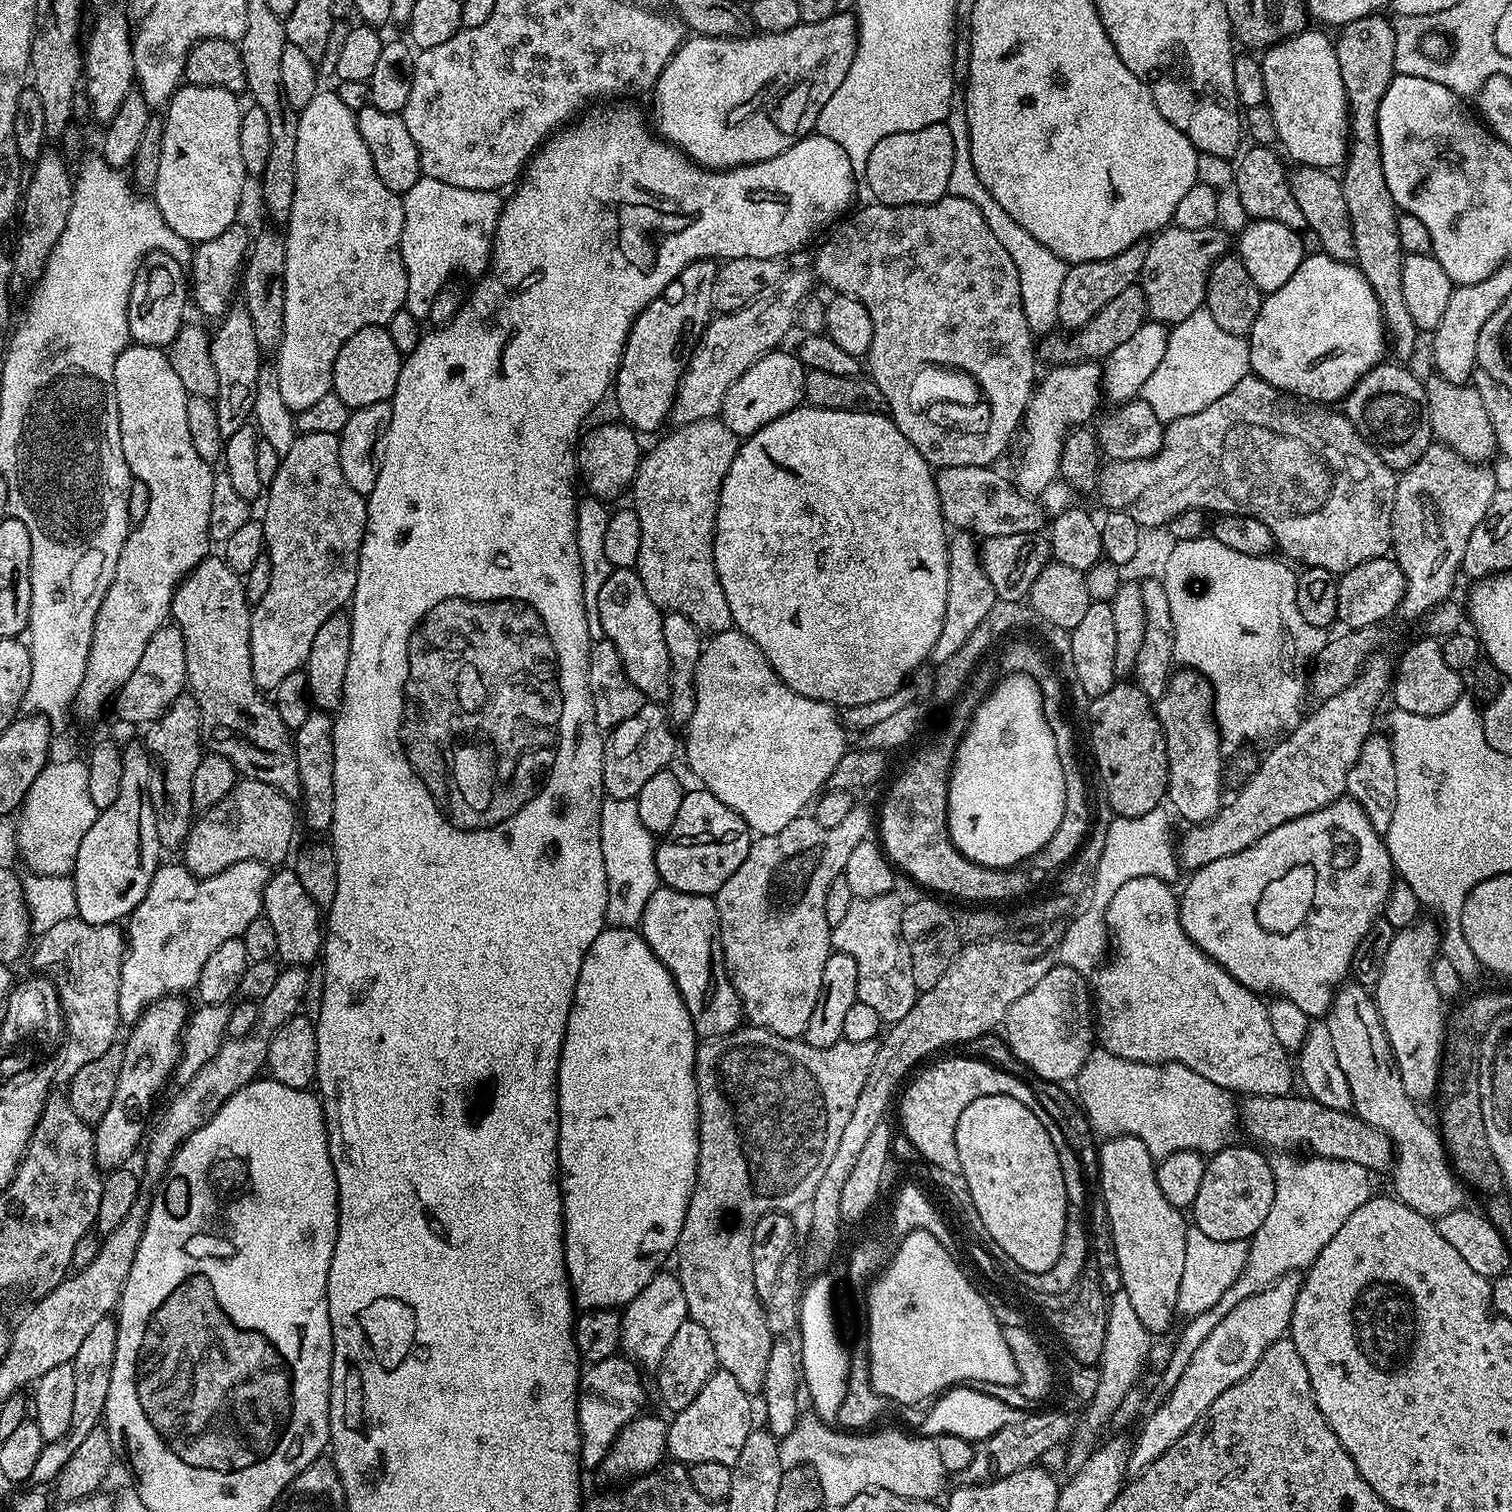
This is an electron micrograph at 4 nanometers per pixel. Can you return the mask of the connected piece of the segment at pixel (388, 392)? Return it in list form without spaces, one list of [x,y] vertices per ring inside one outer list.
[[[369,324],[358,330],[358,334],[350,334],[342,350],[338,350],[338,358],[334,358],[332,367],[332,391],[350,410],[374,406],[374,402],[383,400],[391,401],[398,386],[401,363],[402,353],[394,346],[387,327]]]

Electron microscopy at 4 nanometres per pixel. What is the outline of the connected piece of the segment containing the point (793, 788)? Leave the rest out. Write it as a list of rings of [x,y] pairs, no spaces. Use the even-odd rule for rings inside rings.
[[[729,630],[715,633],[709,640],[712,641],[709,644],[707,641],[703,645],[700,661],[696,667],[694,714],[686,722],[688,737],[685,740],[683,737],[682,752],[688,755],[689,766],[692,767],[693,774],[700,779],[697,781],[712,792],[714,798],[726,802],[726,806],[730,806],[730,810],[737,812],[748,823],[749,829],[753,833],[761,836],[778,834],[778,830],[782,830],[782,826],[790,826],[790,822],[801,815],[815,801],[827,785],[830,774],[834,774],[834,766],[838,766],[838,762],[842,762],[846,745],[844,745],[844,728],[840,725],[841,713],[831,704],[814,698],[806,698],[802,694],[790,690],[790,686],[786,686],[786,682],[782,682],[782,678],[772,669],[766,654],[762,654],[762,650],[758,650],[756,643],[746,634],[742,634],[738,630]]]

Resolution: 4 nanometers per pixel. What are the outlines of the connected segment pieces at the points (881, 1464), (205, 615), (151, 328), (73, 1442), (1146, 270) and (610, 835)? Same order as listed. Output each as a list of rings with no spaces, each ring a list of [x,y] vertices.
[[[815,1414],[801,1415],[790,1434],[786,1434],[779,1441],[781,1466],[786,1469],[803,1463],[812,1465],[812,1469],[818,1474],[818,1482],[822,1482],[824,1504],[827,1507],[832,1507],[832,1510],[839,1510],[858,1494],[873,1488],[885,1488],[890,1490],[890,1494],[898,1494],[902,1498],[910,1498],[911,1500],[936,1500],[939,1497],[939,1492],[945,1491],[946,1473],[938,1458],[938,1446],[935,1439],[923,1434],[903,1436],[900,1432],[875,1432],[849,1434],[847,1431],[837,1430],[835,1427],[829,1426]]]
[[[206,558],[192,569],[172,596],[171,619],[184,636],[186,662],[188,663],[187,687],[200,703],[200,739],[209,753],[226,758],[241,777],[266,782],[274,786],[283,796],[300,796],[298,758],[293,733],[278,718],[278,710],[271,699],[257,688],[252,677],[252,655],[250,654],[250,605],[244,598],[244,581],[241,573],[230,570],[223,559]]]
[[[151,252],[140,263],[128,299],[128,335],[135,343],[167,349],[174,342],[180,325],[185,323],[184,307],[190,304],[190,280],[185,265],[170,254]]]
[[[109,1318],[98,1322],[86,1333],[81,1348],[75,1354],[71,1366],[74,1370],[73,1416],[70,1417],[70,1427],[60,1439],[47,1441],[34,1466],[32,1480],[35,1483],[53,1483],[60,1475],[66,1462],[70,1460],[79,1444],[90,1434],[92,1429],[99,1427],[103,1419],[106,1398],[109,1397],[110,1379],[113,1373],[114,1352],[116,1351],[116,1321]]]
[[[1169,226],[1155,233],[1154,239],[1148,244],[1146,266],[1142,266],[1138,281],[1146,294],[1149,317],[1161,324],[1175,326],[1205,307],[1208,276],[1220,257],[1228,251],[1228,236],[1220,226],[1202,230]]]
[[[605,799],[600,811],[600,841],[608,883],[605,921],[613,928],[635,929],[646,910],[650,894],[654,894],[661,883],[656,870],[657,841],[654,833],[642,826],[635,800]]]

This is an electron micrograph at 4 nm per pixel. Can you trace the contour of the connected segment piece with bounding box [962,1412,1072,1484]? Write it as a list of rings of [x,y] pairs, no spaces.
[[[1040,1412],[1037,1416],[1025,1415],[1017,1425],[1006,1426],[984,1440],[976,1448],[974,1462],[962,1473],[970,1484],[983,1484],[989,1480],[1006,1478],[1023,1468],[1033,1467],[1050,1446],[1058,1446],[1068,1440],[1072,1432],[1072,1420],[1064,1412]]]

